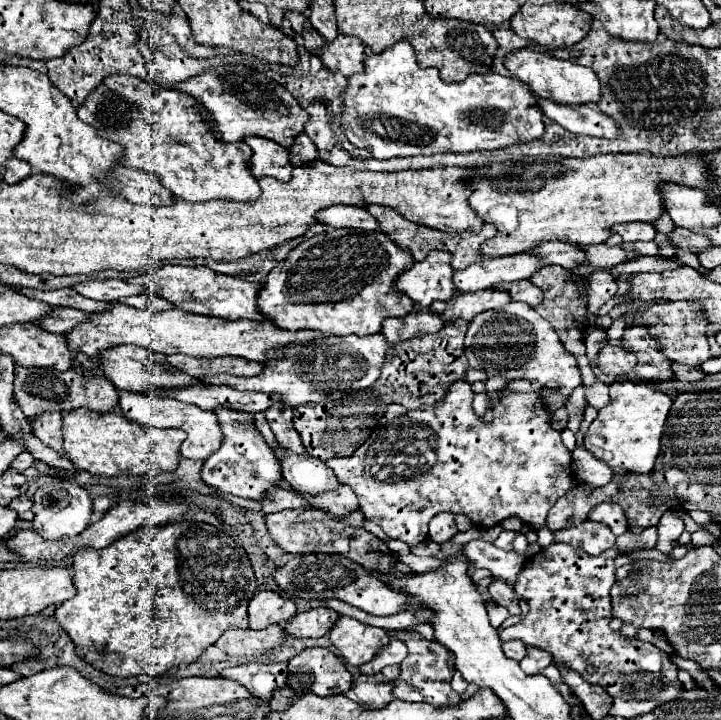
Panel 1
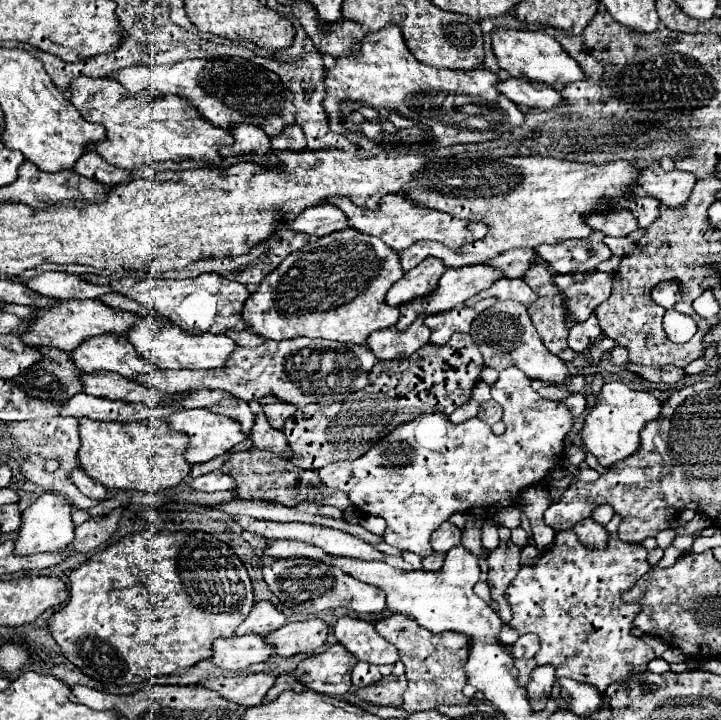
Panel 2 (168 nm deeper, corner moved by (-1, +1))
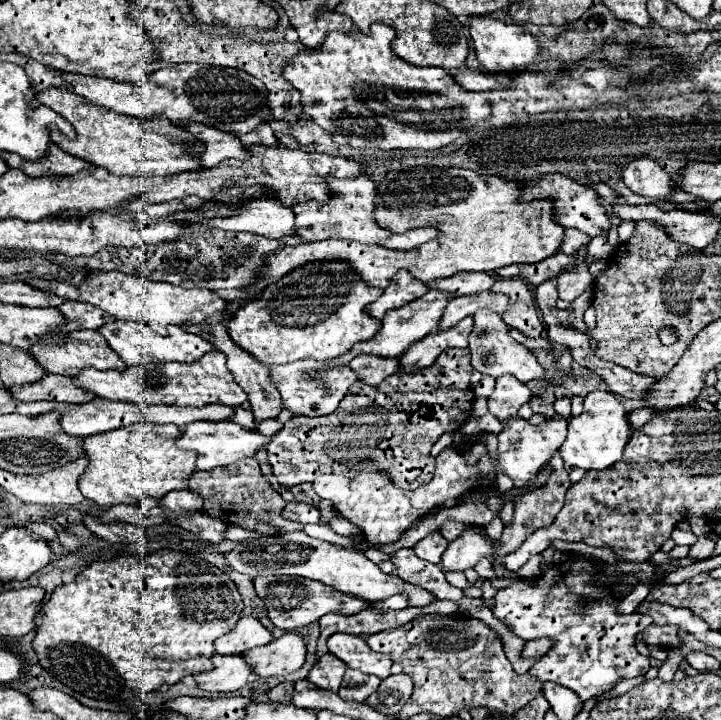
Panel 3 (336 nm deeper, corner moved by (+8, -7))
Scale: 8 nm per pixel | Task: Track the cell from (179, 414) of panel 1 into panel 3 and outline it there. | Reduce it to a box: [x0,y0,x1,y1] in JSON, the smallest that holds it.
[175,420,267,470]

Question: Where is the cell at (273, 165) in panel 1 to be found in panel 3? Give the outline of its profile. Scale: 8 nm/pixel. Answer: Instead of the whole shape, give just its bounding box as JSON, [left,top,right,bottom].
[183,124,251,168]

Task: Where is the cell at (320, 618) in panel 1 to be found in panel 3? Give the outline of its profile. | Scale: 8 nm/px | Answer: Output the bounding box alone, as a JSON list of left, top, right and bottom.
[243,632,307,678]

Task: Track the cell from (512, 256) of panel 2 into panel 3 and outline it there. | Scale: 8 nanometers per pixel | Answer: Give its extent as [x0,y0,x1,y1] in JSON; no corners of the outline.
[429,272,495,296]

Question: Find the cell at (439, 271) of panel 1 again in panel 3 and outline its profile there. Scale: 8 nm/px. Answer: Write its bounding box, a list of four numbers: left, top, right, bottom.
[367,270,429,320]

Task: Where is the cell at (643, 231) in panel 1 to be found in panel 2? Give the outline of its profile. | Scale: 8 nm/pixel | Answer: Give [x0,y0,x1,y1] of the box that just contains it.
[586,206,638,238]

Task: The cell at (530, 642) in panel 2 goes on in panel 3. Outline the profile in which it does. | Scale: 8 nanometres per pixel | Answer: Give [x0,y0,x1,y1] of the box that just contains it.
[521,638,551,658]

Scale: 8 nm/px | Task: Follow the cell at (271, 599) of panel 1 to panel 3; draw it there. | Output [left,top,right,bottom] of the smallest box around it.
[215,616,273,654]

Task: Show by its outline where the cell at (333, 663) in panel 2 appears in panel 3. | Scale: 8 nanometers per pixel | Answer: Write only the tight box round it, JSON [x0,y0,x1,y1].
[307,652,347,692]

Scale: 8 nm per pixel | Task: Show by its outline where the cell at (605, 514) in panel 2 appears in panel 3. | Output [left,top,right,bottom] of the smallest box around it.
[493,552,653,702]

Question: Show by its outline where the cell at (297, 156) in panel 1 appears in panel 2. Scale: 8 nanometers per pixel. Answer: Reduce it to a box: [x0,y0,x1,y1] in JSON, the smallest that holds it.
[270,124,306,150]

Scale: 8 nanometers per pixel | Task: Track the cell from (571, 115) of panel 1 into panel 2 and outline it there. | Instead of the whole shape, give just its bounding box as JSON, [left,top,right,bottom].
[496,78,562,110]

